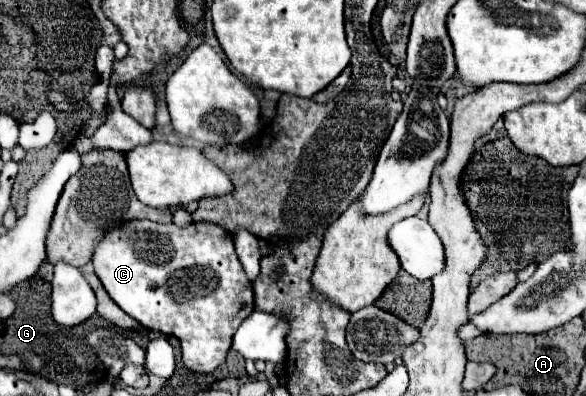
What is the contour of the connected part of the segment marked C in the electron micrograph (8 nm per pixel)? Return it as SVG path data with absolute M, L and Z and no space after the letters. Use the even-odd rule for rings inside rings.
M129 220L105 232L91 262L121 310L147 330L179 338L183 364L193 372L207 374L225 362L233 334L255 308L253 284L235 254L231 234L219 224L193 222L179 228Z

